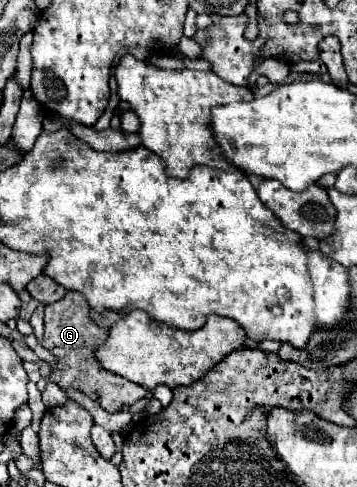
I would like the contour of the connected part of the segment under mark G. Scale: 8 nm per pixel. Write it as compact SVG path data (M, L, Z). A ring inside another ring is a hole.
M70 290L62 300L46 306L46 316L44 316L46 332L44 332L42 346L48 348L58 358L58 364L54 366L54 372L48 378L42 378L38 382L38 388L44 390L46 382L52 380L58 386L78 388L86 396L96 400L106 412L116 412L120 406L130 406L130 404L138 402L140 398L144 398L146 390L142 386L122 378L122 376L116 376L112 372L104 372L104 368L100 368L98 360L94 358L94 350L96 350L96 344L100 344L106 338L108 330L96 326L90 320L88 310L90 308L88 308L86 298L74 290Z

